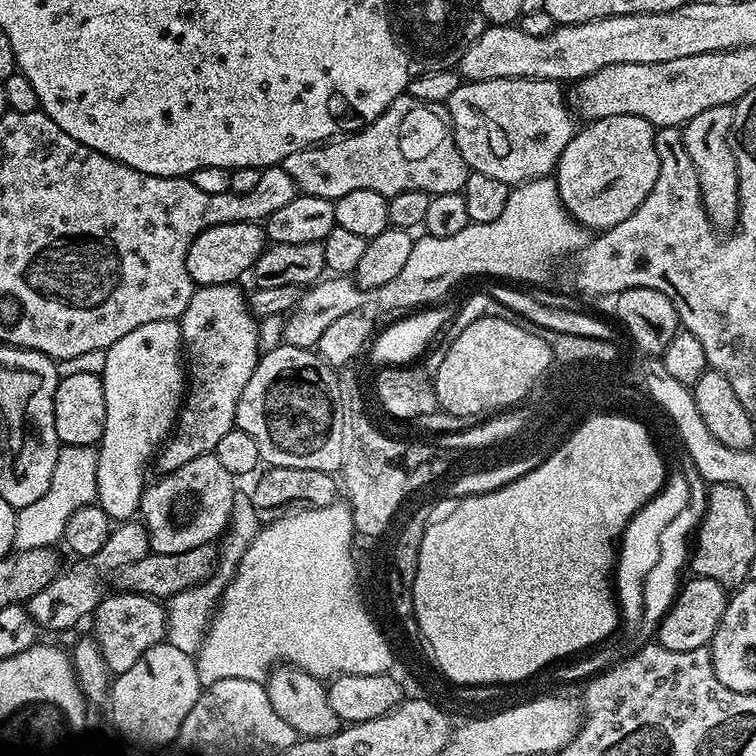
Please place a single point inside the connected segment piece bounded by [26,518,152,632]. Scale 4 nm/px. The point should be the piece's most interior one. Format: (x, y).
(75, 594)

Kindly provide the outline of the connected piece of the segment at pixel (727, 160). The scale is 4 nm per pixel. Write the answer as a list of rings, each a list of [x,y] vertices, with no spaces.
[[[731,104],[710,106],[702,114],[694,114],[687,124],[683,125],[684,153],[694,162],[698,174],[698,186],[702,194],[704,209],[717,229],[732,230],[740,219],[740,179],[736,165],[734,147],[734,125],[736,110]]]

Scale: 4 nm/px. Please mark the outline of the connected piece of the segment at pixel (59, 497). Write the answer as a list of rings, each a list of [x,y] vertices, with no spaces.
[[[69,444],[61,447],[58,462],[54,462],[54,478],[50,478],[50,490],[46,490],[38,502],[30,502],[30,506],[16,513],[17,549],[50,548],[64,540],[64,527],[71,515],[96,500],[96,453],[95,447]]]

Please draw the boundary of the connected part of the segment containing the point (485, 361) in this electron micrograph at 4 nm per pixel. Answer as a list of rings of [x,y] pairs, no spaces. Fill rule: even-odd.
[[[484,317],[470,322],[436,371],[436,402],[443,411],[456,415],[496,414],[519,405],[524,395],[532,391],[536,372],[549,364],[546,350],[530,338],[530,330],[523,323],[506,321],[500,317]]]

